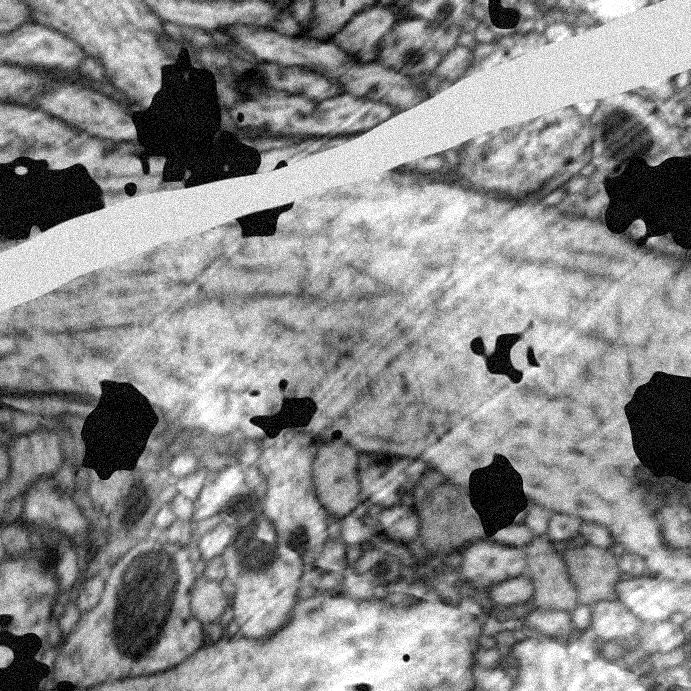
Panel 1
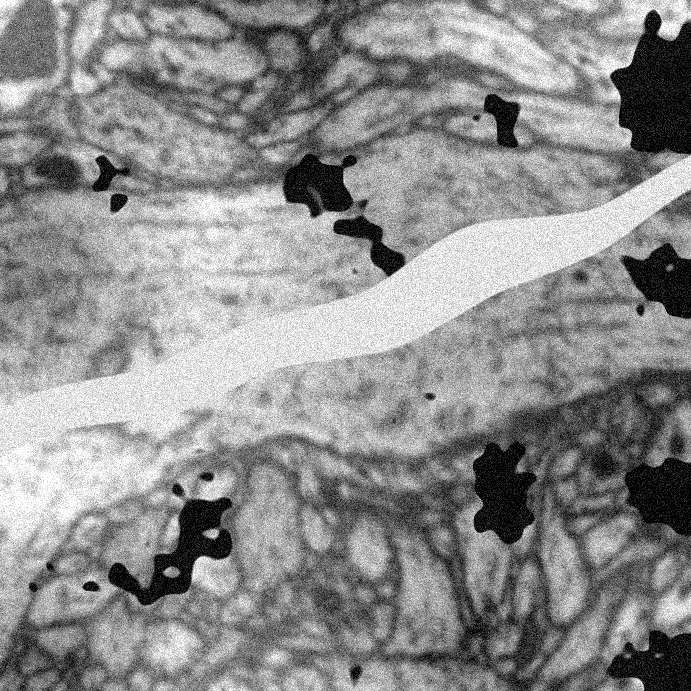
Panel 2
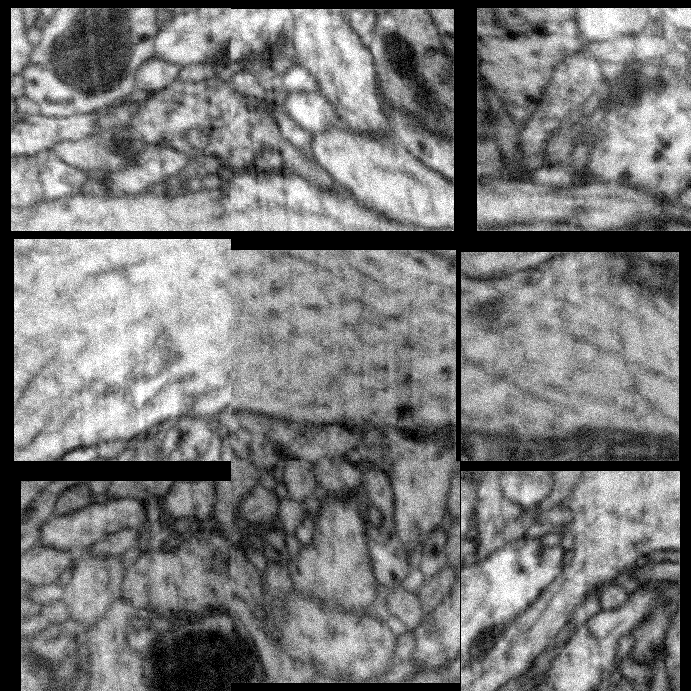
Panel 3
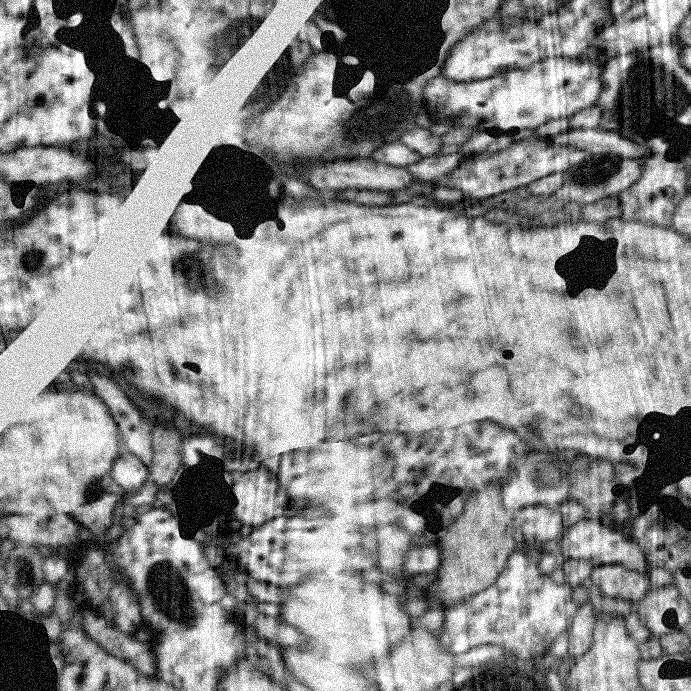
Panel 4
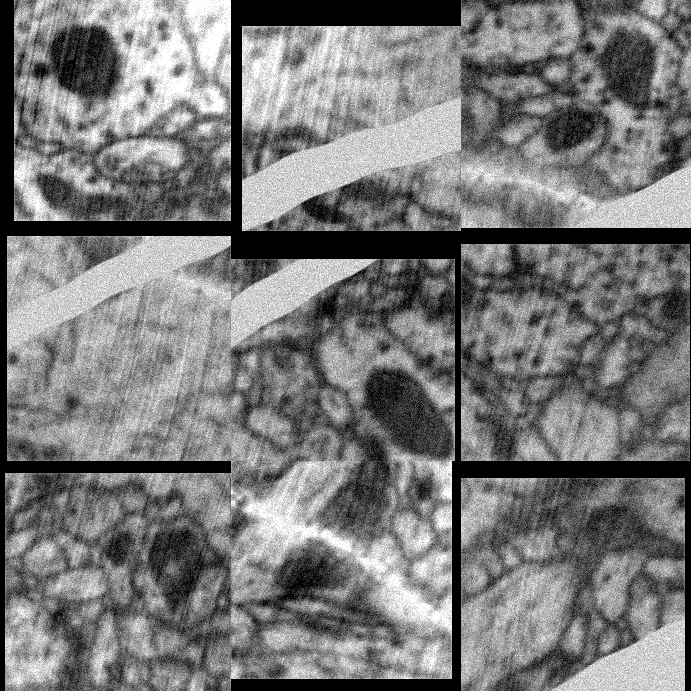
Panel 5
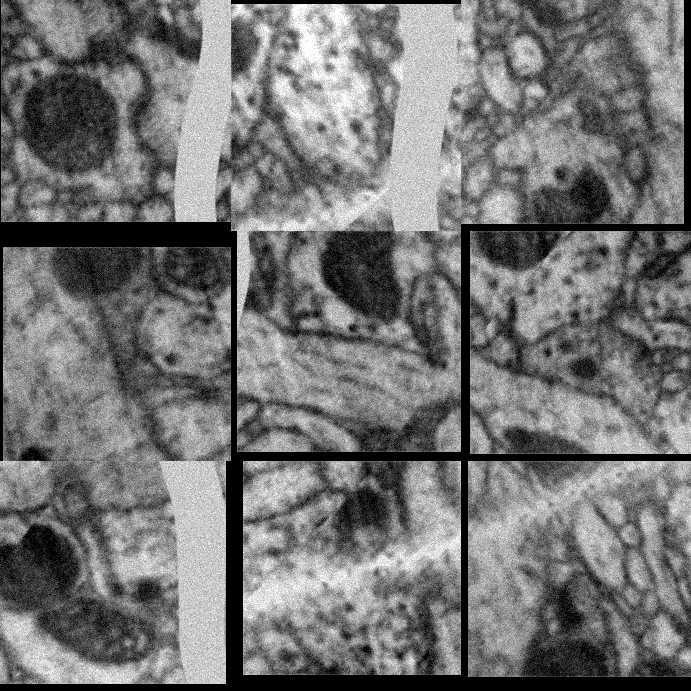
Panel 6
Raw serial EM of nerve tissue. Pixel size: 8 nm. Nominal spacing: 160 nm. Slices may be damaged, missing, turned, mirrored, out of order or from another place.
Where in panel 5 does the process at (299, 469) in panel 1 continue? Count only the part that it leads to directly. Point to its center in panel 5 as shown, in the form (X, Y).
(585, 435)

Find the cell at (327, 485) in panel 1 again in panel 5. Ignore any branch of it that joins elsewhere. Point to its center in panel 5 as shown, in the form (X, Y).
(611, 369)

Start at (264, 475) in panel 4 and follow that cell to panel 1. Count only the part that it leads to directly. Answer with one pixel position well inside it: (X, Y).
(266, 564)

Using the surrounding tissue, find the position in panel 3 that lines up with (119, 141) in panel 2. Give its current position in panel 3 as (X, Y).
(174, 133)

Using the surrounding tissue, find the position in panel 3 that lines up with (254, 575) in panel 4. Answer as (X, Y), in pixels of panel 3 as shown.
(398, 581)

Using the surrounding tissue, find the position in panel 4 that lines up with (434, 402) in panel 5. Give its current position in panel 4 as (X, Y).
(196, 588)

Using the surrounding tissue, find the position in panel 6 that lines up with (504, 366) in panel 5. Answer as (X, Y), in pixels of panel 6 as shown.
(300, 127)

